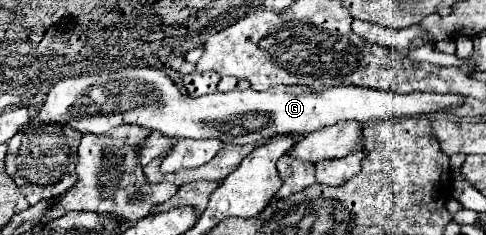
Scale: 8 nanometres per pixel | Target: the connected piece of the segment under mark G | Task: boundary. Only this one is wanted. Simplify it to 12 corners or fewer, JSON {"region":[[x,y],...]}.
{"region":[[158,68],[54,84],[36,114],[250,144],[434,114],[460,94],[278,86],[186,96]]}

